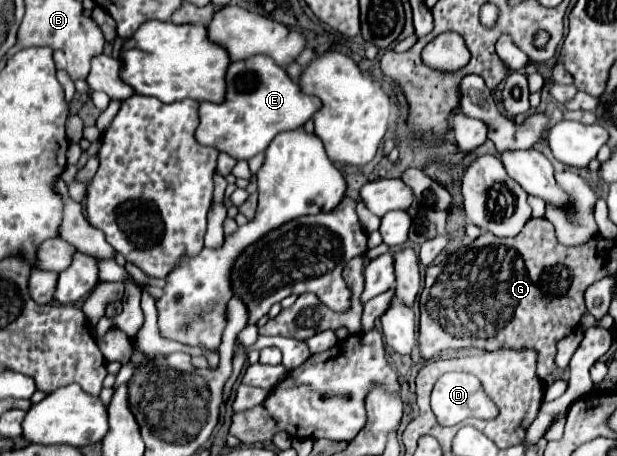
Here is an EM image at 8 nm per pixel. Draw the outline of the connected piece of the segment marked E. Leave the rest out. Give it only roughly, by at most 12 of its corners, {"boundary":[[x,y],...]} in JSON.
{"boundary":[[268,55],[232,63],[200,103],[198,143],[266,151],[322,107]]}

